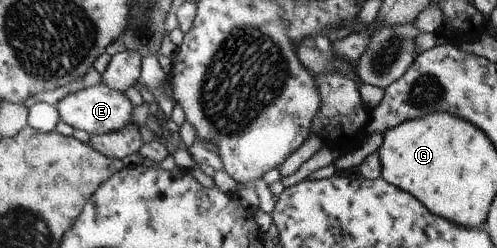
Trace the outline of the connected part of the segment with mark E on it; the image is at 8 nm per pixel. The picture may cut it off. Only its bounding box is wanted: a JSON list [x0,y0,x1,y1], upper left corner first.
[55,83,136,136]

